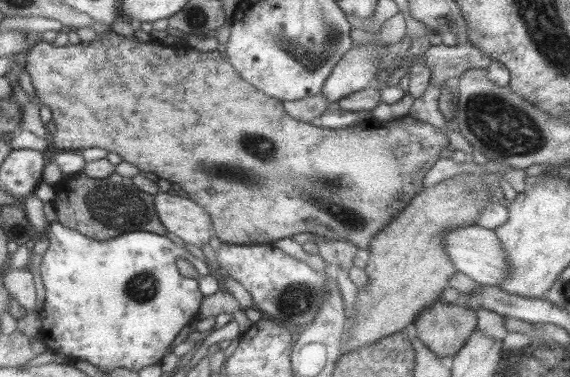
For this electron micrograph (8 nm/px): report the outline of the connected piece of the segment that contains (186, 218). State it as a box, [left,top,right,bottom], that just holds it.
[155,191,215,247]

